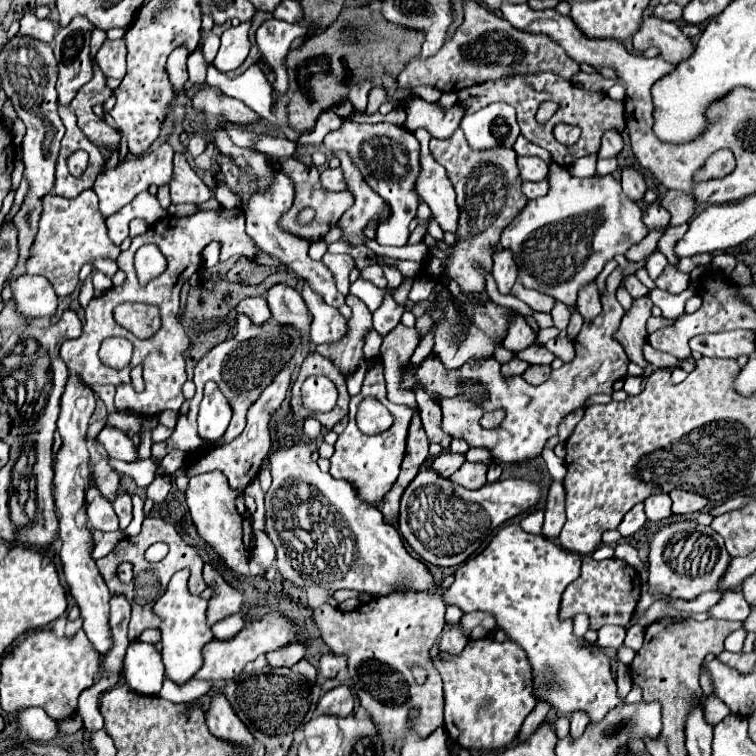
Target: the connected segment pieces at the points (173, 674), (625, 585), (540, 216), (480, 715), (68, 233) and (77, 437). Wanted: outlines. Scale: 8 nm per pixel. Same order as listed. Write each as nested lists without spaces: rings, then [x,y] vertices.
[[[179,570],[169,580],[165,592],[153,604],[153,614],[161,620],[159,630],[161,630],[161,644],[163,644],[161,658],[165,666],[165,676],[177,684],[187,682],[201,668],[201,648],[213,640],[211,628],[205,624],[207,600],[203,600],[201,596],[189,594],[187,578],[189,578],[189,572]]]
[[[585,556],[581,576],[573,584],[569,584],[567,592],[563,592],[561,614],[565,618],[573,618],[575,614],[581,614],[581,612],[589,614],[591,630],[599,630],[605,624],[625,626],[625,624],[629,624],[629,620],[635,612],[639,596],[641,596],[641,578],[625,562],[621,562],[617,558],[597,562],[591,556]]]
[[[551,164],[547,182],[549,192],[529,200],[503,228],[499,242],[501,248],[513,252],[519,282],[525,288],[553,296],[563,304],[575,304],[577,292],[591,284],[613,256],[625,254],[633,244],[639,244],[649,228],[643,224],[641,208],[623,194],[615,176],[575,178],[567,168]]]
[[[483,638],[469,642],[459,656],[439,654],[433,658],[433,664],[443,678],[443,726],[449,738],[459,746],[477,752],[507,748],[515,740],[523,720],[537,704],[533,698],[531,668],[525,652],[511,640],[499,644],[495,640]]]
[[[83,190],[73,200],[57,194],[47,194],[41,198],[41,206],[43,212],[39,218],[39,230],[29,250],[25,270],[27,274],[45,276],[55,288],[57,296],[71,296],[79,284],[79,270],[83,264],[93,262],[95,258],[117,260],[121,248],[115,246],[107,236],[105,218],[97,208],[95,190]]]
[[[69,374],[65,392],[61,396],[61,414],[57,420],[57,430],[61,434],[63,446],[57,452],[57,462],[53,466],[55,480],[53,480],[53,492],[55,492],[55,506],[59,518],[59,536],[63,540],[61,546],[61,562],[65,580],[69,586],[71,596],[79,604],[81,618],[83,618],[83,630],[93,644],[93,648],[99,654],[105,654],[105,648],[109,648],[109,590],[105,588],[105,582],[101,580],[101,574],[97,572],[95,560],[91,560],[91,532],[87,528],[85,516],[85,492],[91,482],[91,470],[87,466],[89,452],[85,442],[85,432],[89,418],[95,410],[95,392],[85,384],[85,380],[79,374]]]

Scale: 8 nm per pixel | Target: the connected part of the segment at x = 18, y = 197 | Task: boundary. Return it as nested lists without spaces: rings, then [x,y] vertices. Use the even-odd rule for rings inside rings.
[[[23,178],[20,183],[19,188],[16,190],[15,198],[14,198],[14,201],[13,201],[13,204],[11,206],[9,213],[6,215],[6,218],[5,218],[6,220],[11,221],[12,217],[14,217],[14,215],[18,212],[24,200],[24,197],[28,192],[28,187],[29,187],[29,184],[28,184],[27,179]]]

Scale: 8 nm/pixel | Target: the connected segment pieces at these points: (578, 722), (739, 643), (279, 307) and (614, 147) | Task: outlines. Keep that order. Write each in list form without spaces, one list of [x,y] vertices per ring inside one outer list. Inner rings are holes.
[[[573,712],[573,716],[571,716],[571,732],[569,734],[573,738],[579,738],[585,732],[587,724],[589,724],[589,718],[585,716],[585,712]]]
[[[739,628],[735,632],[731,632],[725,640],[725,650],[729,652],[741,652],[743,648],[743,642],[745,642],[745,636],[747,636],[747,630],[745,628]]]
[[[275,284],[265,292],[265,300],[275,322],[297,326],[297,330],[303,334],[309,330],[311,316],[297,290],[287,284]]]
[[[611,128],[611,130],[607,130],[607,132],[603,134],[603,138],[601,138],[601,148],[599,148],[597,156],[599,156],[599,158],[617,158],[621,150],[623,150],[623,136],[621,136],[619,130]]]

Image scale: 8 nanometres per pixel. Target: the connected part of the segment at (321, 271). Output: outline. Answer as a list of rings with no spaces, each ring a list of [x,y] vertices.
[[[273,172],[273,184],[267,194],[257,194],[257,186],[253,186],[251,194],[247,198],[243,198],[243,206],[247,206],[247,210],[245,210],[247,234],[253,238],[257,248],[261,248],[263,252],[267,252],[275,260],[279,260],[283,266],[287,266],[291,272],[295,272],[299,278],[303,278],[313,288],[313,292],[317,292],[329,306],[341,308],[345,304],[345,296],[335,288],[335,280],[333,280],[333,274],[329,272],[329,268],[307,256],[309,242],[305,242],[293,234],[279,232],[279,228],[277,228],[277,220],[279,220],[281,212],[289,210],[291,204],[293,204],[293,184],[281,172]]]

